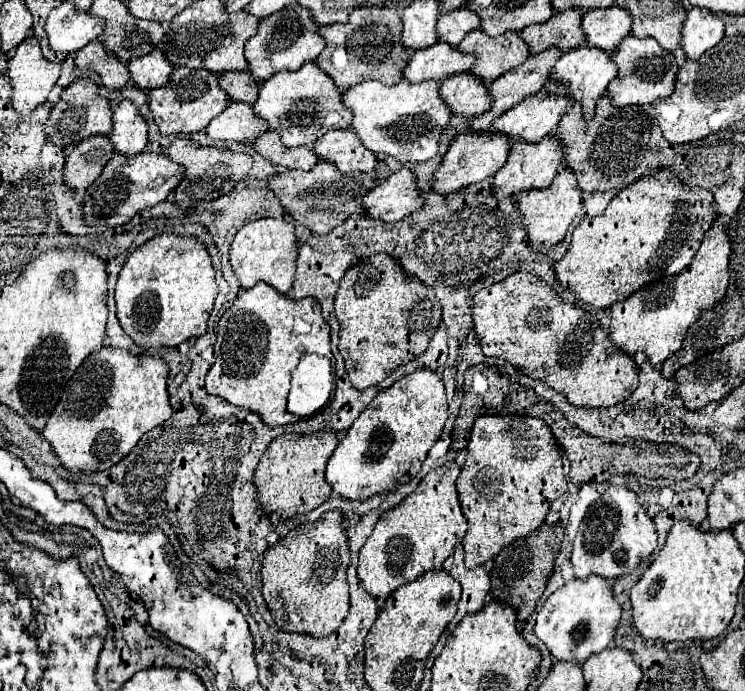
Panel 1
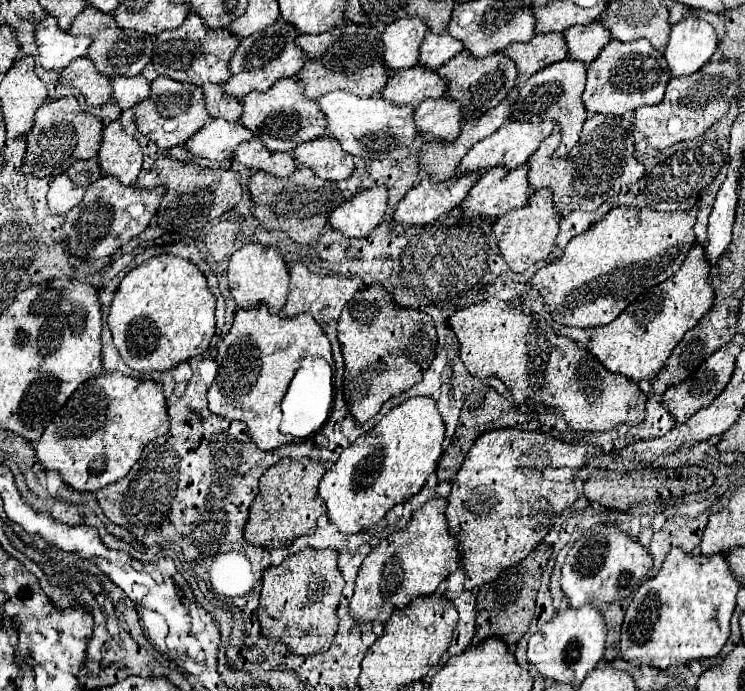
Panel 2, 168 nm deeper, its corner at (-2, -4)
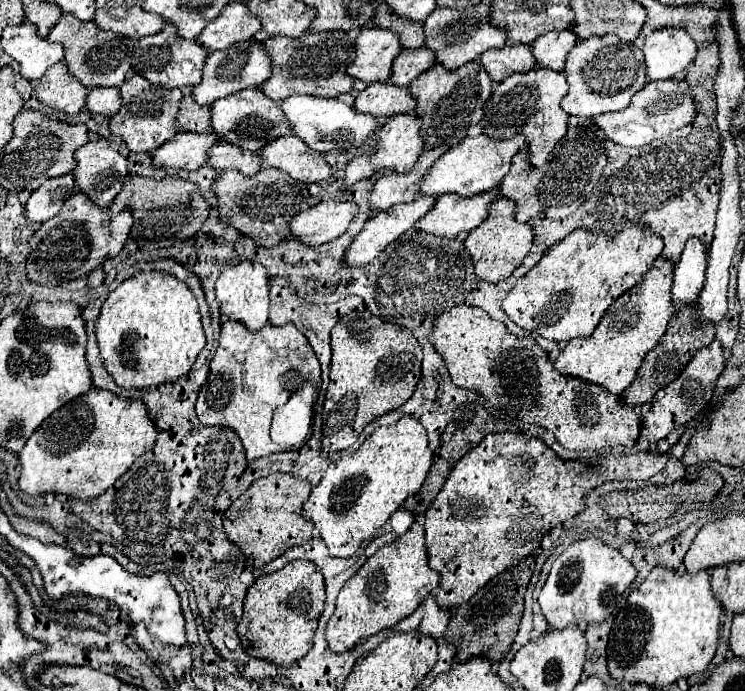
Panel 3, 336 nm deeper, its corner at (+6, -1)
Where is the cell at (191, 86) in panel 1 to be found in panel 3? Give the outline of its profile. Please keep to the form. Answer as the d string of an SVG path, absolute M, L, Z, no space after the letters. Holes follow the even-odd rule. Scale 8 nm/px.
M134 75L130 77L122 87L122 107L120 111L110 119L110 131L114 135L120 135L130 151L156 151L164 141L172 139L178 129L176 129L176 113L180 111L180 101L182 101L182 91L180 89L166 89L166 87L156 87L148 79Z

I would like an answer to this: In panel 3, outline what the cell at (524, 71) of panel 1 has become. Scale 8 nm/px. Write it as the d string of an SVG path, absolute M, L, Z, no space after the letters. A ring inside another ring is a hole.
M440 145L440 149L428 149L422 153L418 163L408 173L384 173L370 195L370 203L374 213L384 211L396 203L410 203L420 193L420 177L428 173L428 169L434 165L438 157L442 157L450 147Z

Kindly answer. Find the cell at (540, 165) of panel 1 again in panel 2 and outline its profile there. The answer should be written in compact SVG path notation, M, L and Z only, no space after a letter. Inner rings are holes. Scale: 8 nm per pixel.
M528 164L516 168L516 172L484 172L460 204L462 220L482 216L494 220L514 208L522 208L530 196L528 180L524 180L526 172Z

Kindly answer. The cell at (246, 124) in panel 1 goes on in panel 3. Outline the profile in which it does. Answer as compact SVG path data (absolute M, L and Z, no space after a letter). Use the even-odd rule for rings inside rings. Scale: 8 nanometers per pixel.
M178 131L170 141L166 141L160 149L152 153L154 165L160 167L176 167L196 171L198 167L206 165L208 149L218 141L216 133L188 133Z

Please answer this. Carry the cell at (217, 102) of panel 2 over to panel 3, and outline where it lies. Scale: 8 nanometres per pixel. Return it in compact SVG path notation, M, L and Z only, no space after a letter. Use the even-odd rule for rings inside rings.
M182 89L184 99L180 105L180 117L178 117L178 129L182 131L196 131L196 133L206 133L210 131L210 107L208 105L196 105L192 101L192 89Z

